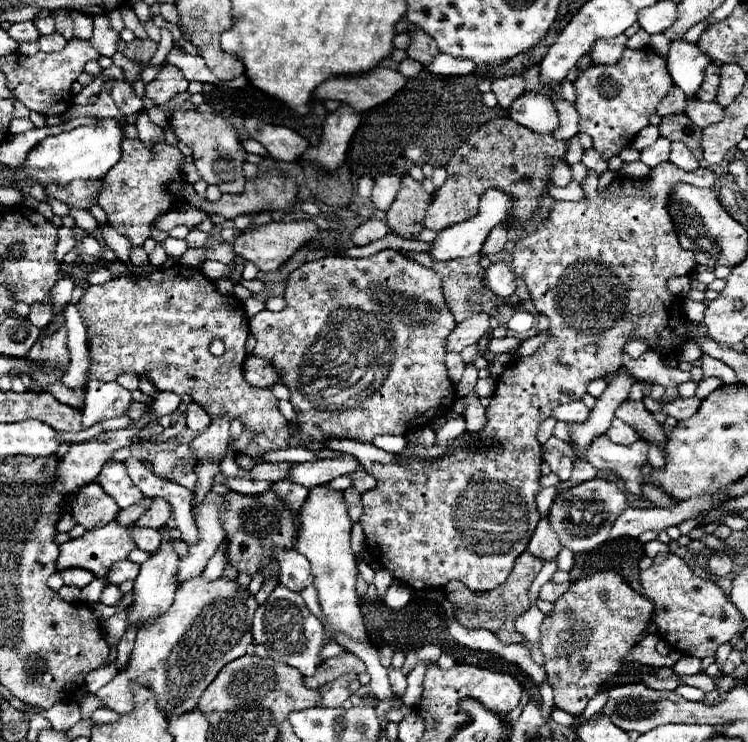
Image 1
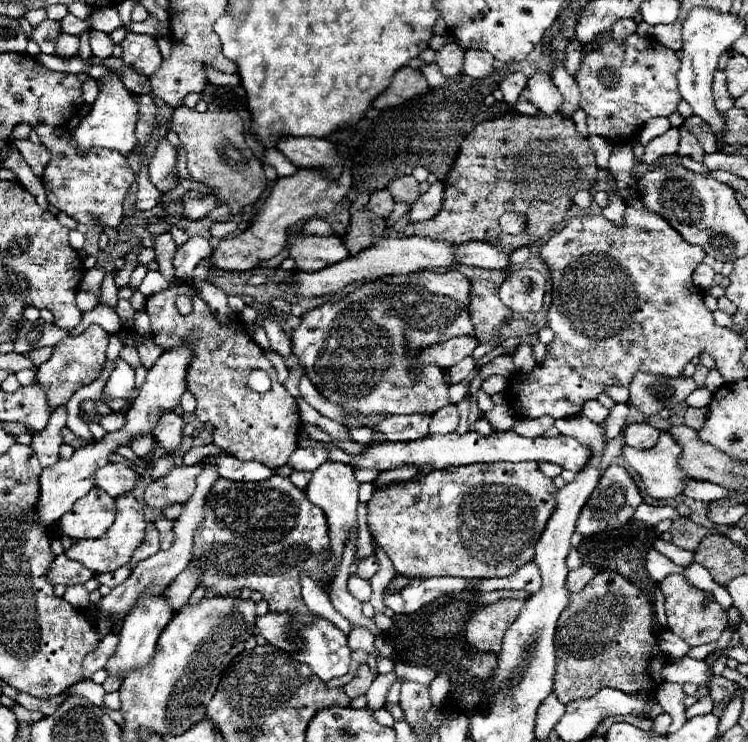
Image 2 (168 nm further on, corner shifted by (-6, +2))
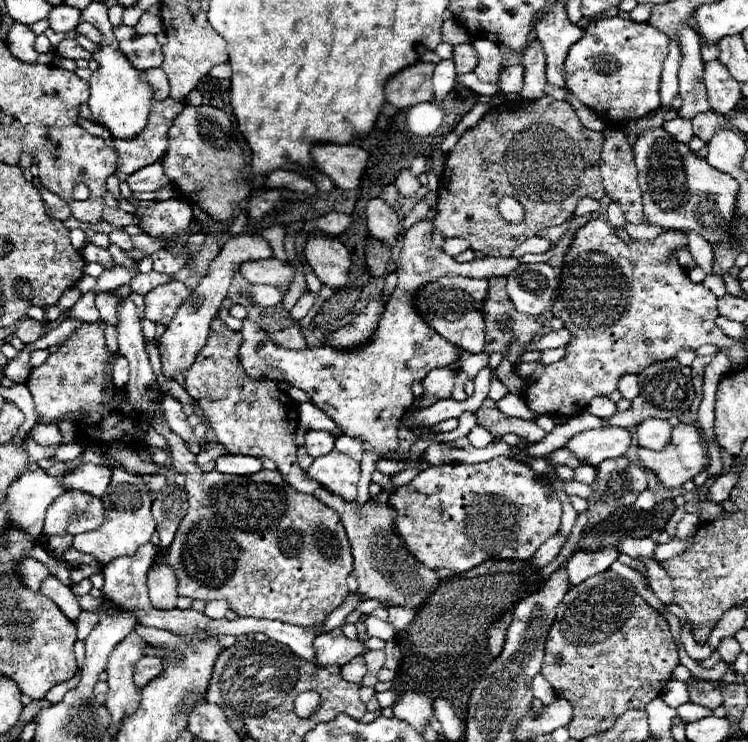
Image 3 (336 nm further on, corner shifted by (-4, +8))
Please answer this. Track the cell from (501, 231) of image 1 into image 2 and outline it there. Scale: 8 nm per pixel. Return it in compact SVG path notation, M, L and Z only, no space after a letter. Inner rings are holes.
M469 241L461 243L459 247L459 263L483 269L505 269L509 265L509 257L499 253L497 247L485 241Z

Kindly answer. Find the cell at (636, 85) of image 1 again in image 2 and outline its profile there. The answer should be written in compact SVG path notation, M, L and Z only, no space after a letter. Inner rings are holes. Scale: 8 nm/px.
M633 33L625 41L603 41L599 49L587 53L581 61L575 81L581 89L581 107L587 113L589 135L601 135L611 143L627 143L651 117L671 115L679 101L679 87L675 73L679 59L675 51L667 49L651 37Z

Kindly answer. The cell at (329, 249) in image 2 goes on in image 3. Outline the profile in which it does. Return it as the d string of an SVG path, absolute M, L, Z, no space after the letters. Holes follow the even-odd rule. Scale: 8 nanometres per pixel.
M313 235L305 243L305 259L321 283L339 289L347 283L351 255L339 237Z

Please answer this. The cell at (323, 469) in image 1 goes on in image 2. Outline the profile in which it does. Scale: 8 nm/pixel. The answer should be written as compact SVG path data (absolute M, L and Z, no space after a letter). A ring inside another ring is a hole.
M503 431L503 433L493 433L491 437L481 437L479 433L465 433L465 435L449 433L449 435L431 435L431 437L415 439L409 443L389 441L383 445L375 445L361 455L355 455L353 465L357 469L389 471L389 469L397 469L403 465L419 465L419 469L433 465L435 469L445 469L449 465L459 467L459 465L493 463L493 461L549 461L549 463L557 463L563 469L577 473L585 469L589 459L591 459L591 449L587 449L587 445L581 445L573 437L557 435L555 439L545 439L545 437L527 439L527 437L517 435L515 431Z

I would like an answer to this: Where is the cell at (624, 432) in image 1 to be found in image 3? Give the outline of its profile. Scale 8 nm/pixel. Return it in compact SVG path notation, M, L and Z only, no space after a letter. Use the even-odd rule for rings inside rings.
M645 419L635 429L637 445L655 451L663 449L669 443L669 435L671 435L671 425L661 419Z

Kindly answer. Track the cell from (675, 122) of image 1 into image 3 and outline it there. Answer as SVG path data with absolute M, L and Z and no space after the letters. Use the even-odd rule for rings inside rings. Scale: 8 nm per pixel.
M707 111L707 113L701 113L701 115L693 117L691 123L693 123L693 133L695 133L701 141L707 143L707 141L713 137L715 129L723 123L723 117L717 115L715 111Z

